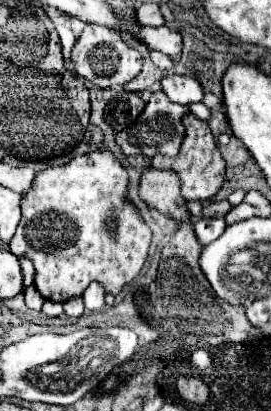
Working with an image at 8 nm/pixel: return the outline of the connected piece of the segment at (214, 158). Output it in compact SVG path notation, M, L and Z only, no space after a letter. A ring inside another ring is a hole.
M187 115L183 119L185 127L187 127L187 137L181 143L181 151L177 153L177 157L167 157L167 155L155 155L151 165L159 171L175 171L181 179L181 195L189 201L189 199L209 199L213 197L221 185L223 185L223 175L225 175L225 159L221 155L221 151L217 149L217 143L207 127L205 121L197 119L195 115Z

